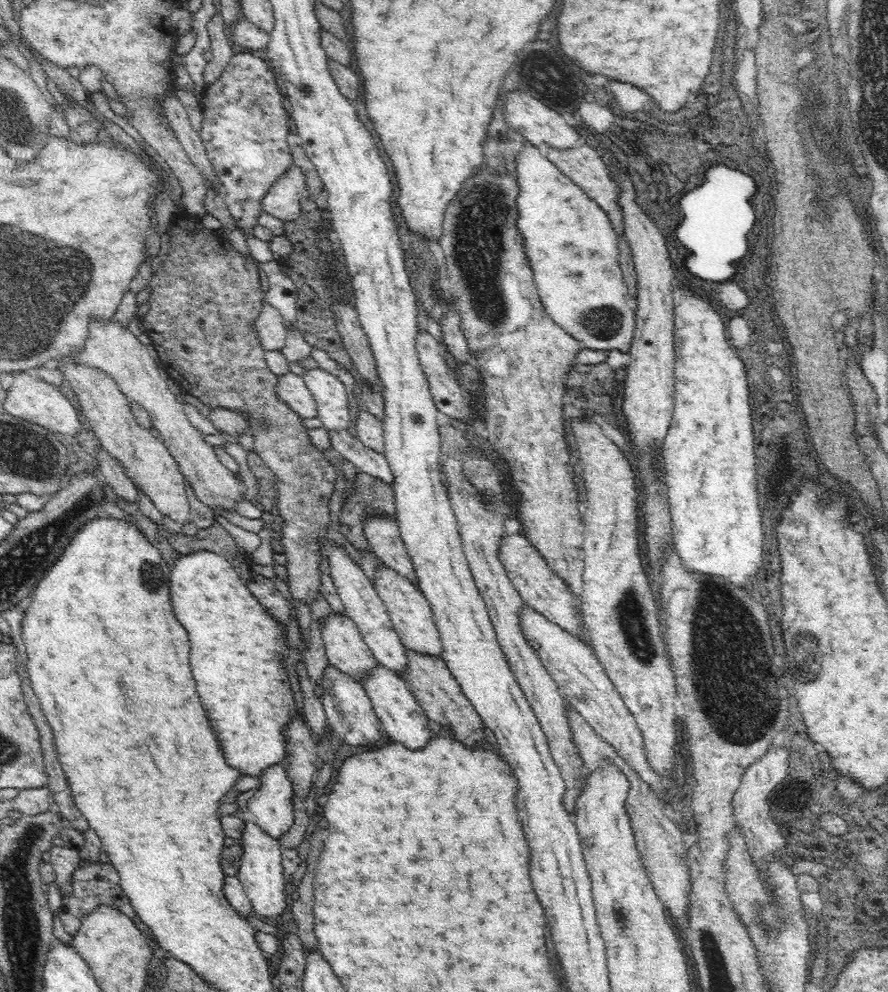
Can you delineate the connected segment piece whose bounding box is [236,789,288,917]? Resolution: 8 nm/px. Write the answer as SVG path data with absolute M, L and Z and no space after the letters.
M255 789L248 790L247 792L240 793L236 803L238 803L238 816L244 820L244 830L242 833L242 858L236 876L239 878L241 885L243 886L243 892L247 894L247 898L250 899L251 906L254 906L254 910L262 916L279 916L286 910L286 886L288 880L283 870L283 858L281 845L278 839L270 837L269 834L263 832L259 826L254 824L251 820L249 808L247 808L249 800L254 796Z

